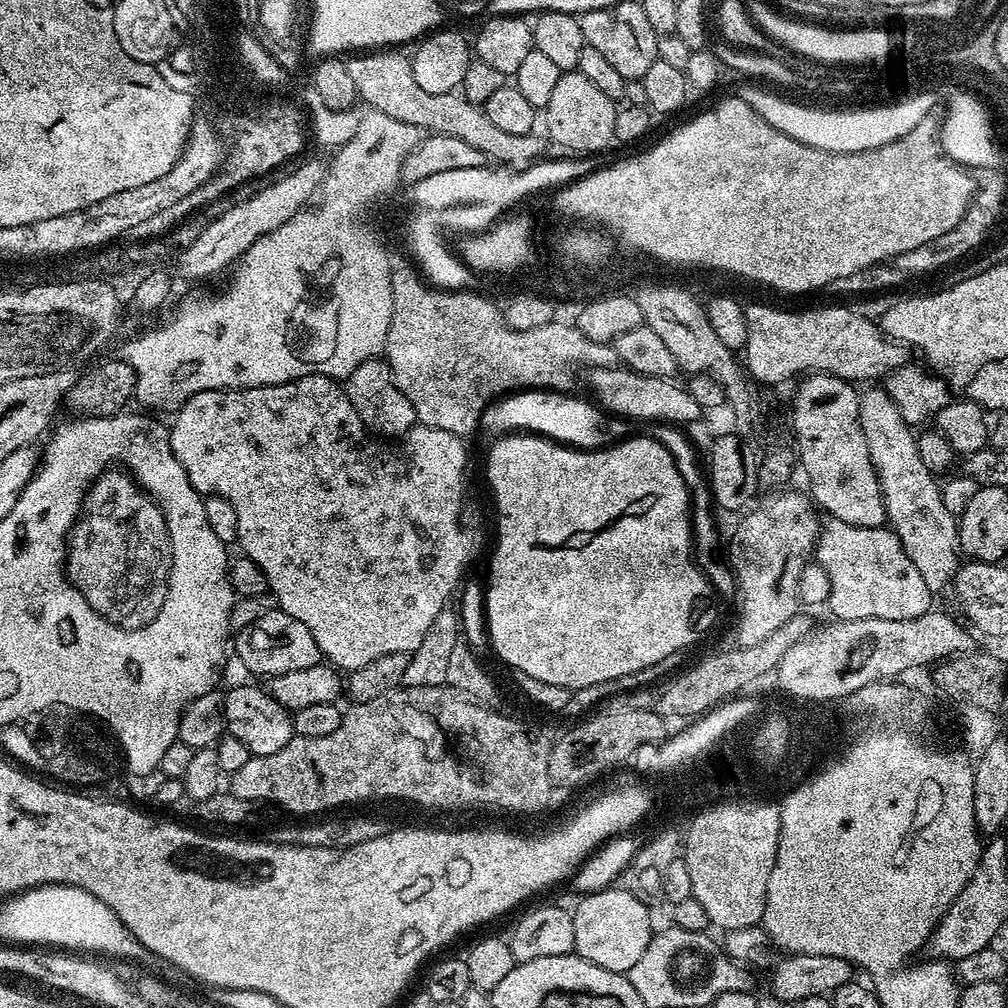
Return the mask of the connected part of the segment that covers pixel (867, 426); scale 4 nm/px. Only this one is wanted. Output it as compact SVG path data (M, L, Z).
M868 386L860 392L860 421L862 435L866 438L866 450L870 452L870 462L876 471L880 483L882 498L888 515L887 523L902 542L902 550L918 566L918 574L922 574L922 582L934 594L940 594L943 588L949 587L950 581L958 567L958 520L950 510L946 510L946 502L942 502L941 485L937 477L922 462L916 445L917 433L902 418L898 406L890 398L890 394L882 386Z

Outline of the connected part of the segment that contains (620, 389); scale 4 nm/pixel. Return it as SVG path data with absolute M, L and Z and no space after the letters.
M625 366L612 367L593 368L590 372L592 388L600 399L598 404L601 409L617 417L627 418L629 421L632 419L671 422L676 426L692 424L699 416L702 416L702 409L698 406L698 402L690 398L687 387L683 383L675 384L677 381L672 378L643 376Z

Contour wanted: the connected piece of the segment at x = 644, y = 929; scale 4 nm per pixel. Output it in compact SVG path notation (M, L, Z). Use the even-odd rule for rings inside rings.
M616 886L594 891L583 898L585 900L574 908L572 918L575 951L582 959L594 962L606 970L627 973L628 969L636 965L638 958L642 958L654 935L653 917L647 903L639 900L632 892L625 892Z

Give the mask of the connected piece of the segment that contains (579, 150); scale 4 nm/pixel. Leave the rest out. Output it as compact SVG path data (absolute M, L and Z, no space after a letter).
M575 70L561 74L558 78L558 86L554 86L554 94L550 97L548 107L543 109L542 120L548 123L546 136L549 141L561 144L564 148L569 148L572 154L600 154L608 143L614 140L614 118L618 111L617 101L606 98L590 78L586 78L582 73Z

